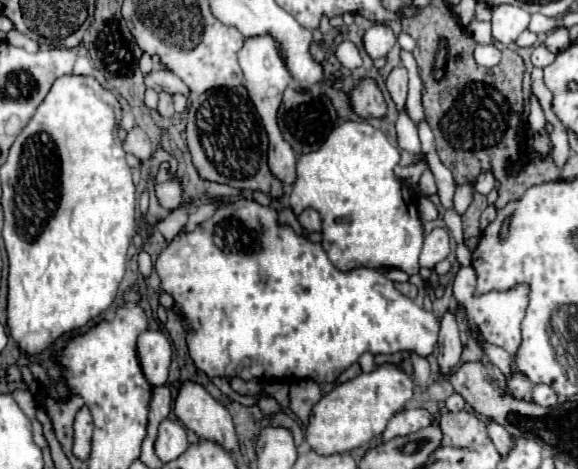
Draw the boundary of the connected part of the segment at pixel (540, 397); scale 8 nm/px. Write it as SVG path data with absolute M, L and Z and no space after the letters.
M538 384L534 386L534 402L540 406L552 406L552 402L556 402L556 394L552 388Z

